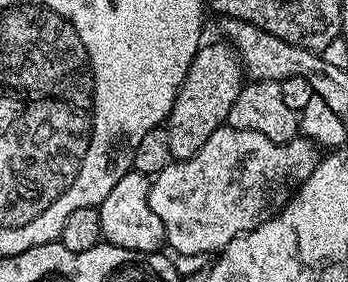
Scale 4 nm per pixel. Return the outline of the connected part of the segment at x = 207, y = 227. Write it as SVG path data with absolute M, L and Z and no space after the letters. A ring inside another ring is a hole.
M230 126L213 130L213 134L209 134L209 142L205 142L205 146L201 146L193 158L174 161L151 180L149 206L153 206L153 214L161 218L166 247L171 247L172 253L180 252L183 256L222 253L229 242L273 219L291 201L309 174L313 174L320 159L320 149L306 138L278 144L265 138L265 134L257 134L253 130Z

